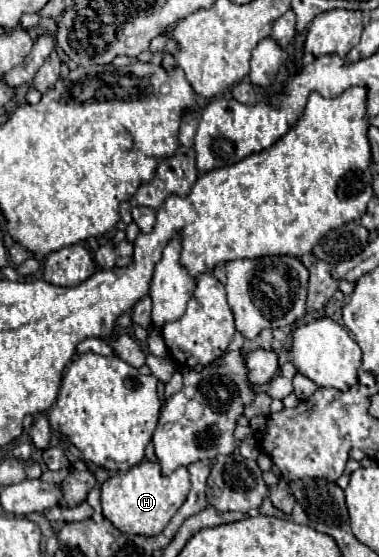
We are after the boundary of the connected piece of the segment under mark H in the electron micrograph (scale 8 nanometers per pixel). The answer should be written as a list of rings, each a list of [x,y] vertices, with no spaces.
[[[142,461],[128,469],[126,473],[112,475],[108,481],[104,481],[100,487],[100,499],[104,517],[122,533],[154,537],[162,533],[166,523],[184,503],[188,491],[190,491],[190,473],[186,467],[176,469],[172,475],[162,475],[158,461]]]

